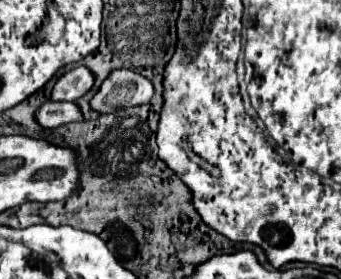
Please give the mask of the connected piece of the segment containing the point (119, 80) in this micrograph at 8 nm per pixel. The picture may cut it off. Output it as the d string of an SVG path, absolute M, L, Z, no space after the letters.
M112 70L100 86L98 94L90 100L92 108L100 114L148 104L154 96L154 86L148 78L132 70Z

